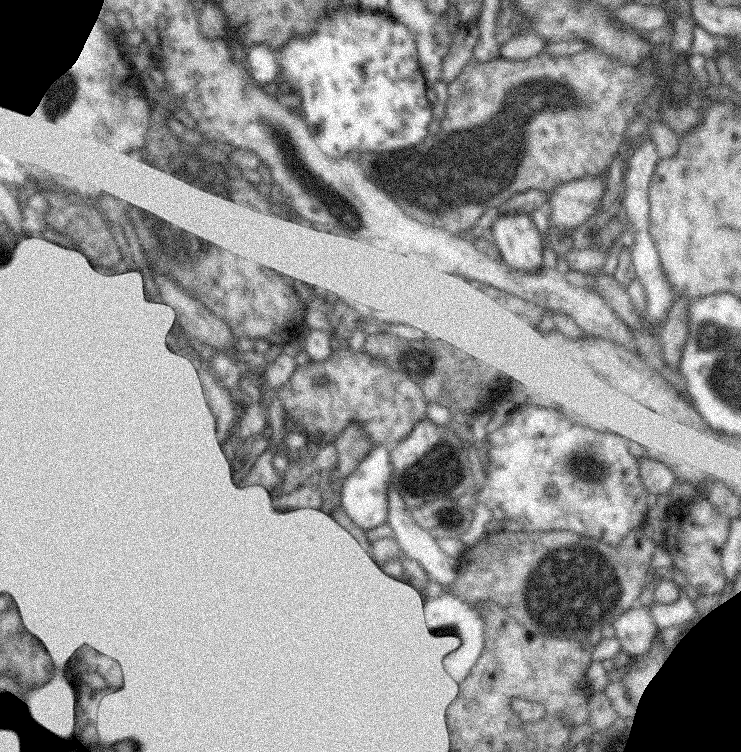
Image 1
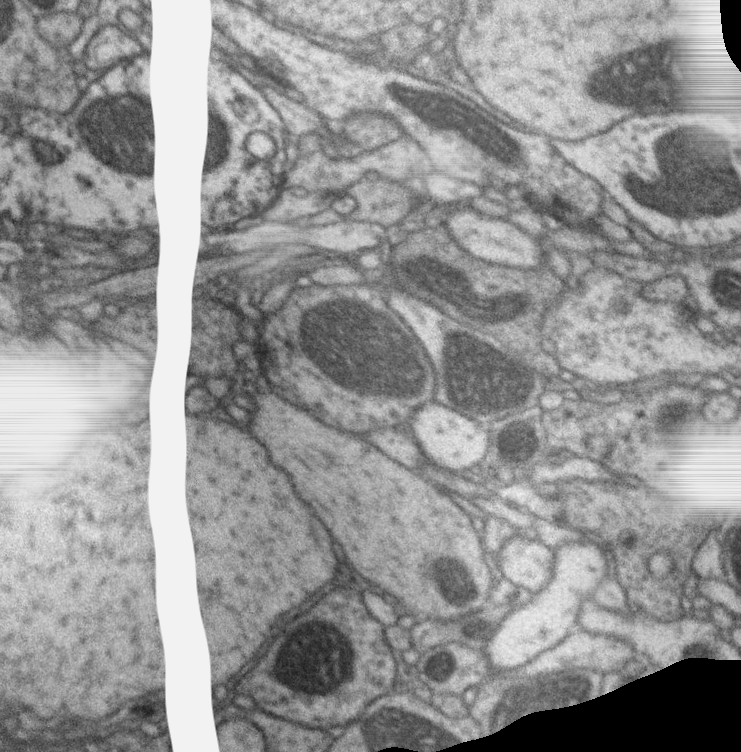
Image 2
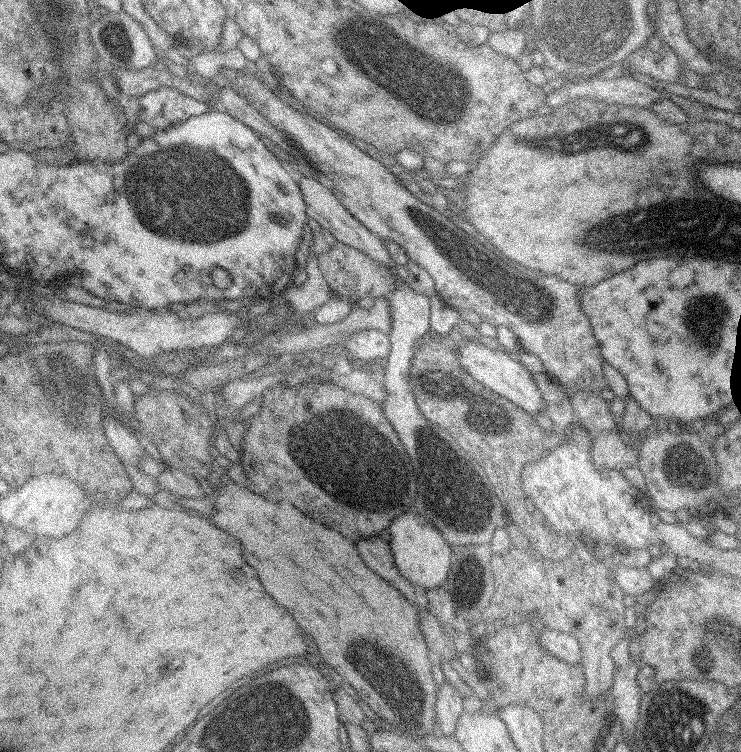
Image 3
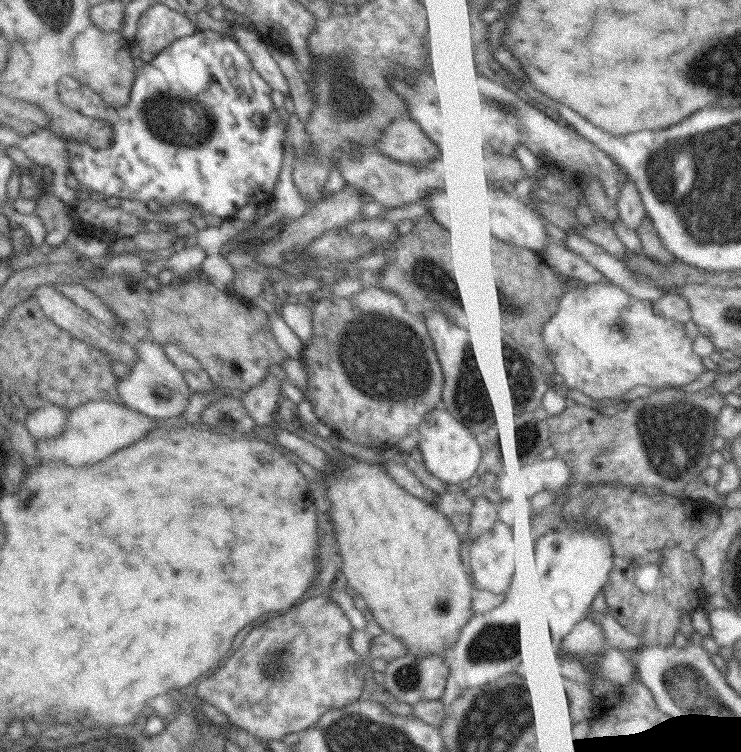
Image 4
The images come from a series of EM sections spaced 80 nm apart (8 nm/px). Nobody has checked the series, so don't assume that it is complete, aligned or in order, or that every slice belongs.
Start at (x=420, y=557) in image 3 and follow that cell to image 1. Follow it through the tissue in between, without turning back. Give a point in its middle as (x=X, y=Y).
(x=364, y=499)

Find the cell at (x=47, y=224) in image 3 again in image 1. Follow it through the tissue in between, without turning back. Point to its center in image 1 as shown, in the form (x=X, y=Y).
(x=360, y=76)

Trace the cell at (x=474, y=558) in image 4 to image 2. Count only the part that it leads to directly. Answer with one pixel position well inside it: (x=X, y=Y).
(x=522, y=559)

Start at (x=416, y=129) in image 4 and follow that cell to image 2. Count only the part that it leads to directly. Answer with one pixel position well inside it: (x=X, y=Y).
(x=313, y=172)

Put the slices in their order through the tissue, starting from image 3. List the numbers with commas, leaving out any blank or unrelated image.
3, 2, 4, 1

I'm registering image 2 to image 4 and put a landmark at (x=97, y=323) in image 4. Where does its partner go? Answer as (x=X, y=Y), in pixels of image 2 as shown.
(x=58, y=341)

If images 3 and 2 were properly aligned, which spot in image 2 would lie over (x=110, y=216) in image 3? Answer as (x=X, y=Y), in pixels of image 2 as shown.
(x=71, y=161)

